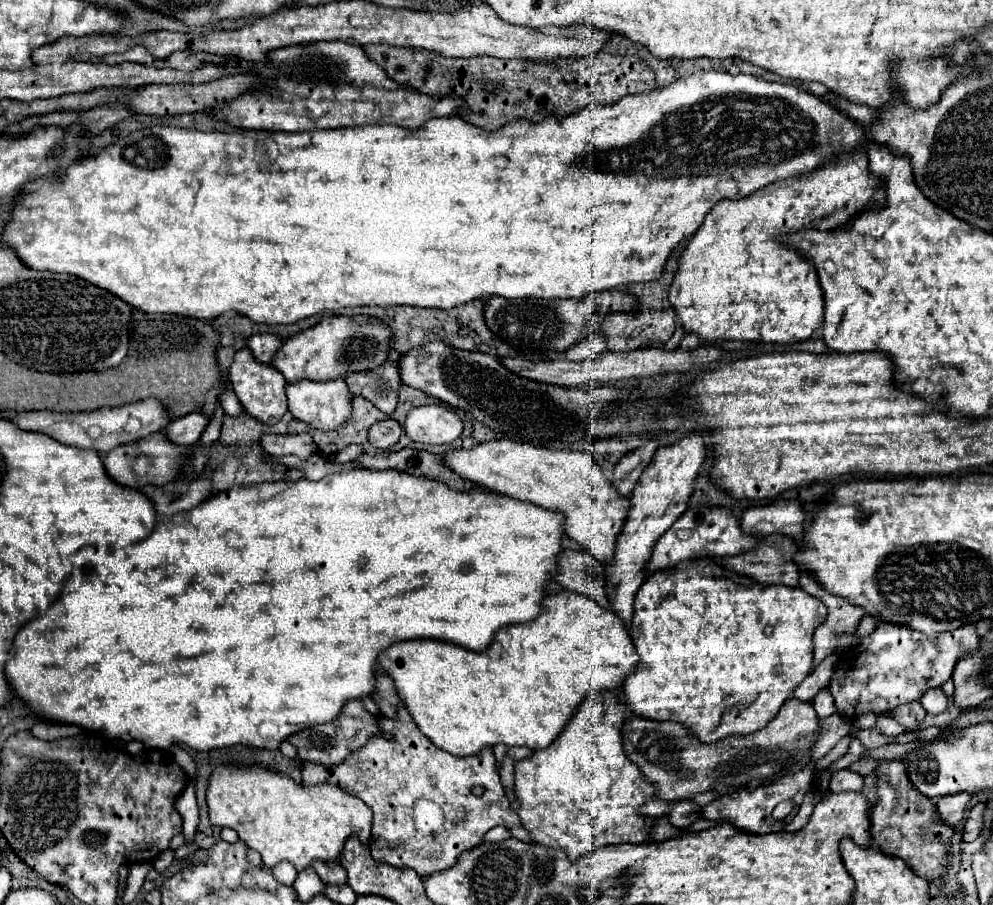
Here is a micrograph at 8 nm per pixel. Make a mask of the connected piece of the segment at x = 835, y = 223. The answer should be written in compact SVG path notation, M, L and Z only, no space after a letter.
M856 150L842 156L838 162L826 164L810 174L786 178L768 184L754 194L738 200L720 200L712 212L704 218L704 224L688 240L686 250L680 254L678 272L670 286L670 304L688 334L696 334L704 344L718 340L740 340L740 342L778 342L794 344L808 340L824 324L824 300L818 284L816 270L798 256L792 248L780 244L780 232L797 232L805 227L818 230L838 228L852 216L862 212L866 204L880 204L884 190L878 178L868 172L866 156Z

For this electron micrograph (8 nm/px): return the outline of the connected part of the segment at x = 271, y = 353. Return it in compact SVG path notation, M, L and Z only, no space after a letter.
M256 334L256 336L250 336L248 338L248 344L246 346L252 350L252 354L254 354L254 358L258 362L272 364L272 360L274 360L276 352L280 350L280 344L282 342L284 340L278 338L278 336L274 336L274 334Z

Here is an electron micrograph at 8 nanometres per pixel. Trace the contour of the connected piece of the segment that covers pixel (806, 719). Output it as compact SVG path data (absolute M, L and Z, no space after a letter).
M798 698L786 700L778 716L766 728L746 736L732 734L714 744L702 744L684 724L676 722L656 722L630 716L622 726L622 740L628 758L640 766L646 780L658 786L658 796L662 800L694 798L696 794L714 792L720 784L734 788L762 778L794 774L808 764L808 752L818 734L820 718L812 702L802 702Z

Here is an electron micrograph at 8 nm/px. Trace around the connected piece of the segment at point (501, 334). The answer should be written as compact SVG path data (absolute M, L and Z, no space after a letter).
M606 292L592 294L582 300L506 300L488 298L486 302L486 324L488 328L506 344L510 344L522 358L528 360L548 360L554 354L562 354L572 344L596 334L604 318L612 312L634 312L638 308L636 296L628 292Z

